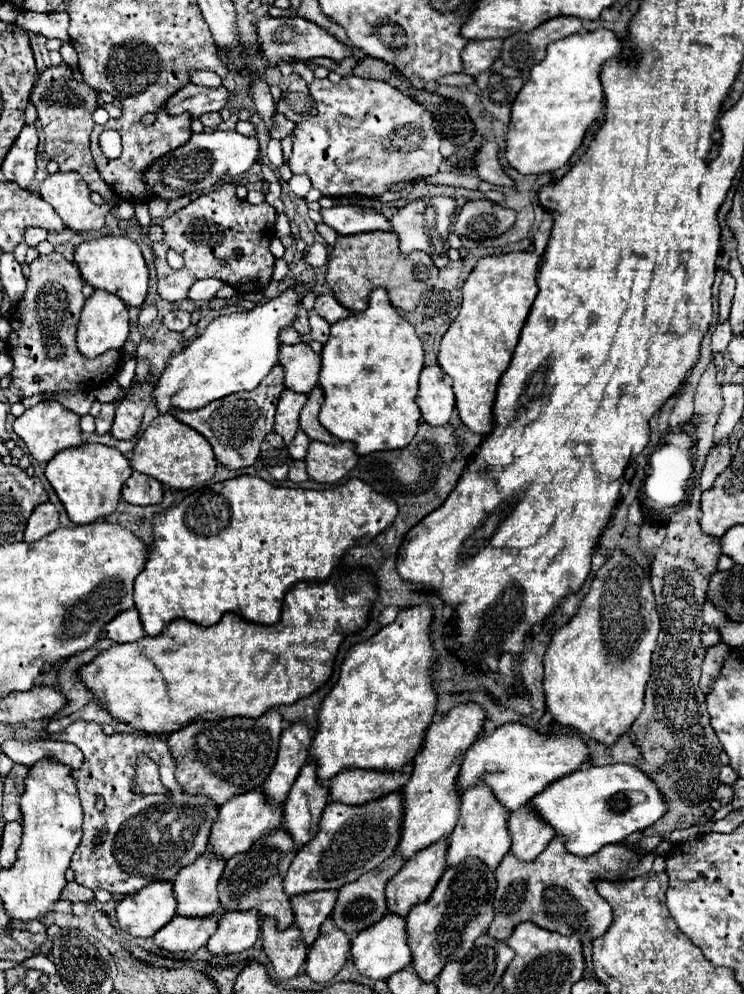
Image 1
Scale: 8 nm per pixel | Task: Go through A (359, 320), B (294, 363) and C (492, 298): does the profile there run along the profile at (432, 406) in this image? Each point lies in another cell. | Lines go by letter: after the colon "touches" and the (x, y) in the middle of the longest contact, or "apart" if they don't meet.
A: touches (417, 393)
B: apart
C: touches (451, 383)

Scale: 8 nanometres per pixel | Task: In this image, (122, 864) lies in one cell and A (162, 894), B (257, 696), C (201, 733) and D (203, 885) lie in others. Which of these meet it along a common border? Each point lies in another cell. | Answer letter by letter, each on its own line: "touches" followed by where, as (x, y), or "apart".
A: touches (146, 886)
B: touches (150, 734)
C: touches (179, 783)
D: touches (188, 864)

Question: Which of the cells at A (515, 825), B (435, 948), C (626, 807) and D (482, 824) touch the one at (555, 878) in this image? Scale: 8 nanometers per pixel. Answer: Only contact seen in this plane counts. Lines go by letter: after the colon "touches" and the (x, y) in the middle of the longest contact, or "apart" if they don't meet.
A: touches (536, 856)
B: touches (493, 901)
C: touches (584, 855)
D: touches (501, 859)

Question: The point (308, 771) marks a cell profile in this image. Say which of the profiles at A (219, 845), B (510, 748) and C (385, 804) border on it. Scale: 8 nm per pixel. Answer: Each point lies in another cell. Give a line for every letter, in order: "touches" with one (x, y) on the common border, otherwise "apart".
A: touches (282, 816)
B: apart
C: touches (317, 827)

